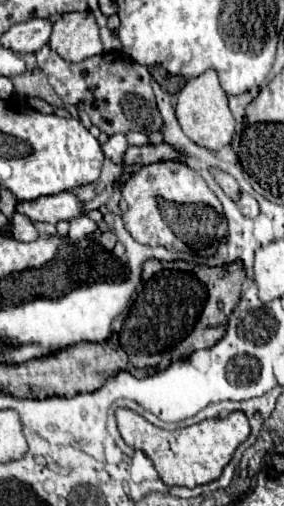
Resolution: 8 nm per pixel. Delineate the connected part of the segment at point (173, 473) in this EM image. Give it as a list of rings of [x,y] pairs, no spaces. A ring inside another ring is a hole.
[[[117,408],[115,416],[123,440],[135,450],[143,450],[151,458],[161,480],[169,486],[195,488],[199,484],[217,480],[223,468],[229,464],[231,456],[235,454],[237,446],[249,436],[249,422],[245,414],[239,410],[229,412],[225,418],[207,418],[199,424],[191,424],[187,428],[177,430],[157,428],[151,422],[147,422],[141,414],[129,408]]]

